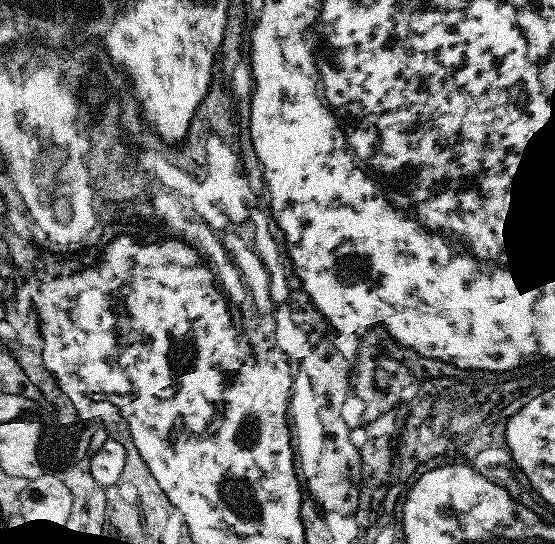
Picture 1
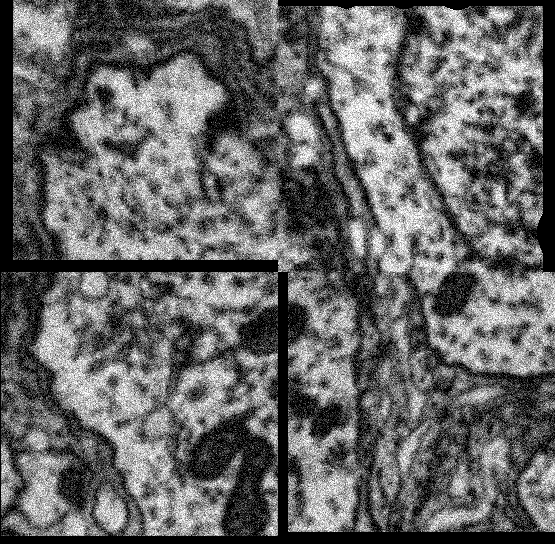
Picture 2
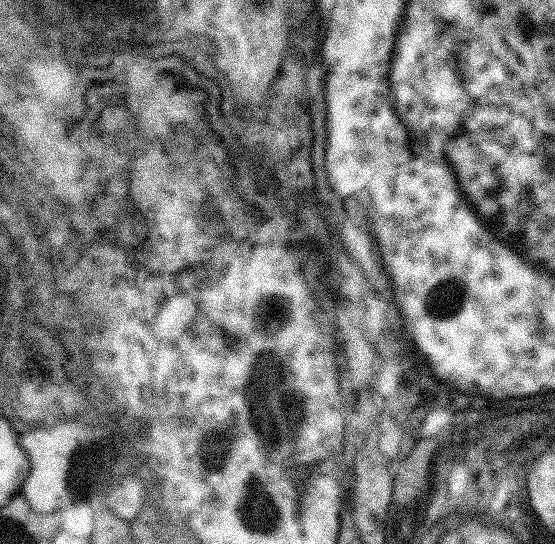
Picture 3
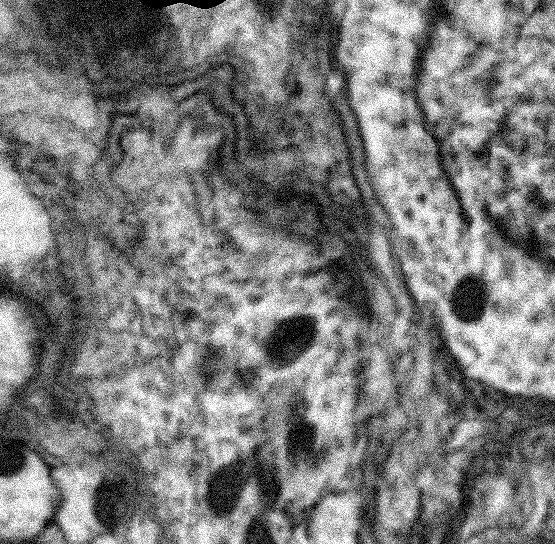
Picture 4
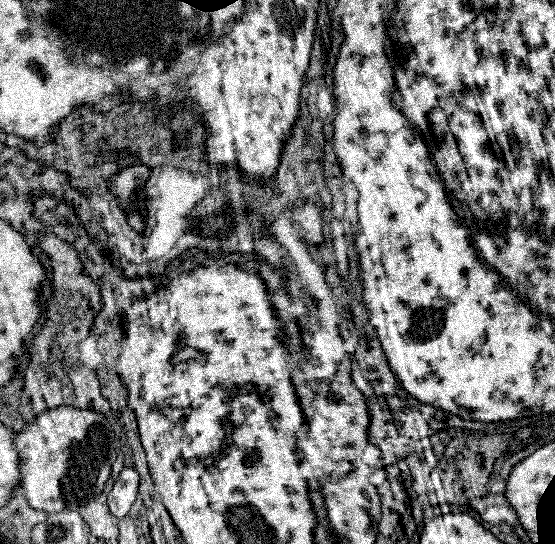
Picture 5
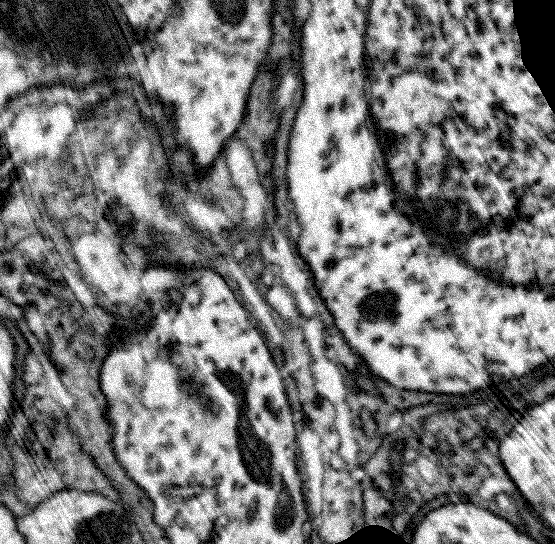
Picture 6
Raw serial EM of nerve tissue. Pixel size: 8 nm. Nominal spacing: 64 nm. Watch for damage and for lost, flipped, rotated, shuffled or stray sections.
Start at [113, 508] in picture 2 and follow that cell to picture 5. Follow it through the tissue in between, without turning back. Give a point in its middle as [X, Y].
[125, 494]

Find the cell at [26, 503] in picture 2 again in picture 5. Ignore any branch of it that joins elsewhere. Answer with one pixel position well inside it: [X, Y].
[70, 456]

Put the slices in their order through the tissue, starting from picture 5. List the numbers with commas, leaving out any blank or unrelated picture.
5, 1, 6, 3, 4, 2

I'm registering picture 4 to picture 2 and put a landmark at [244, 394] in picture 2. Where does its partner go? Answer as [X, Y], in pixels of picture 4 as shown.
[259, 421]

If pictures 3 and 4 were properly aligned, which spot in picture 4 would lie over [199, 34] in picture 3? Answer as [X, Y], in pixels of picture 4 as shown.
[220, 65]

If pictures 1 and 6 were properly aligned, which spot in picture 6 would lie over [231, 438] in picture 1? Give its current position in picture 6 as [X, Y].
[269, 522]

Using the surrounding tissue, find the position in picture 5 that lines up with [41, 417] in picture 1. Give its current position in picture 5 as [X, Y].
[104, 437]

